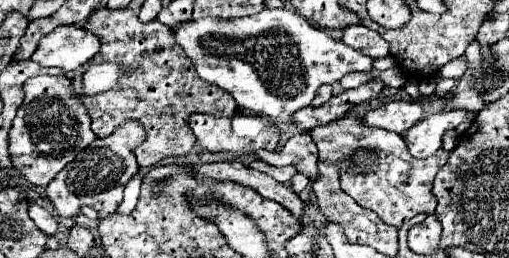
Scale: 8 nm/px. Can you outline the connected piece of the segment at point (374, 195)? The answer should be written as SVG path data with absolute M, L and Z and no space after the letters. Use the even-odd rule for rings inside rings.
M349 111L347 115L335 119L331 123L317 125L315 129L311 129L311 137L319 149L319 159L341 165L343 191L349 193L359 205L375 211L387 225L399 227L403 221L409 221L417 213L435 211L437 199L431 189L433 189L433 179L435 179L437 171L447 161L449 153L445 149L439 149L435 155L431 155L427 159L417 159L409 153L401 135L383 131L383 129L375 129L375 127L363 127L361 117L353 111ZM357 147L367 147L367 149L377 151L379 159L377 159L371 175L347 175L347 169L349 169L347 161Z

